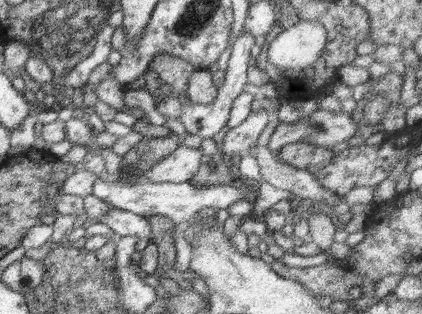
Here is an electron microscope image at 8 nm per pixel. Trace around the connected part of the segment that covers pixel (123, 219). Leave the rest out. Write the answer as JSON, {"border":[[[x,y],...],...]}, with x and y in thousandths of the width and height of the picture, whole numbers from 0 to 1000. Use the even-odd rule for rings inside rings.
{"border":[[[275,662],[246,685],[242,710],[249,710],[289,755],[320,755],[322,761],[358,758],[358,713],[341,688],[329,688]]]}

